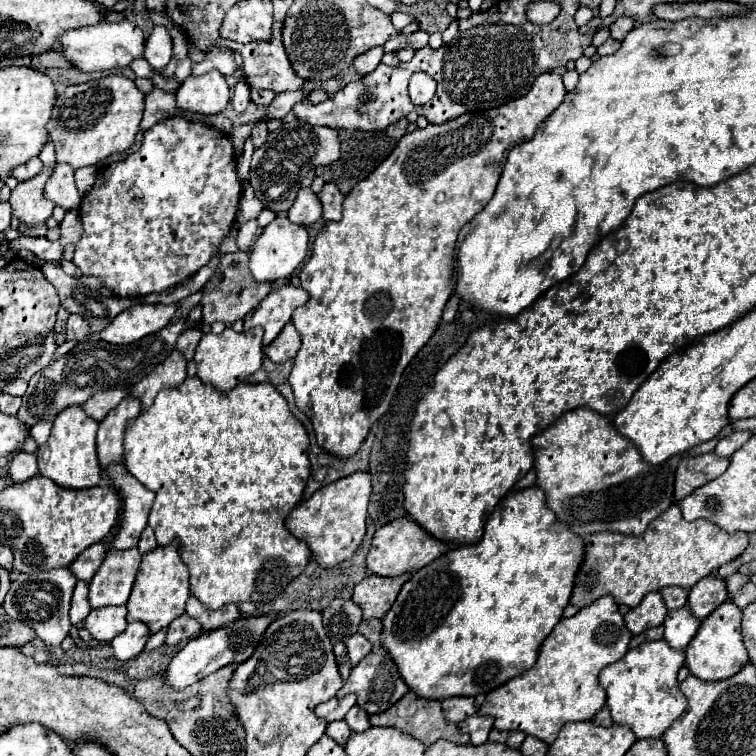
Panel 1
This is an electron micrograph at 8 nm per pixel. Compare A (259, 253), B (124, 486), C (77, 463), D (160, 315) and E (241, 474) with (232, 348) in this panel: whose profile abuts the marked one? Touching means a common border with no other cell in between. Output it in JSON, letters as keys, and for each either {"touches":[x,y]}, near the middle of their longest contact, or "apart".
{"A":"apart","B":"apart","C":"apart","D":"apart","E":{"touches":[215,388]}}

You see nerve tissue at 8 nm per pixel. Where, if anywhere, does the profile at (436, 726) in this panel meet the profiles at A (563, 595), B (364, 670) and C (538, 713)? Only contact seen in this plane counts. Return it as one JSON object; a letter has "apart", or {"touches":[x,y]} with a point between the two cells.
{"A":{"touches":[423,698]},"B":{"touches":[391,706]},"C":"apart"}

